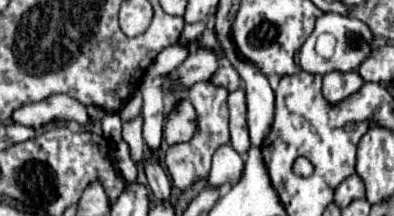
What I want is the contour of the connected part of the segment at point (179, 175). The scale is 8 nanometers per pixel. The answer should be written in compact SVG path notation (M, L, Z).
M198 82L188 90L188 98L198 112L200 130L198 130L198 138L192 138L190 142L184 142L184 144L174 144L174 146L170 146L170 150L166 154L166 166L168 166L168 172L172 174L176 188L186 190L198 178L208 176L212 154L216 152L218 146L230 142L228 95L229 92L225 88L214 88L214 86L210 86L210 82Z

